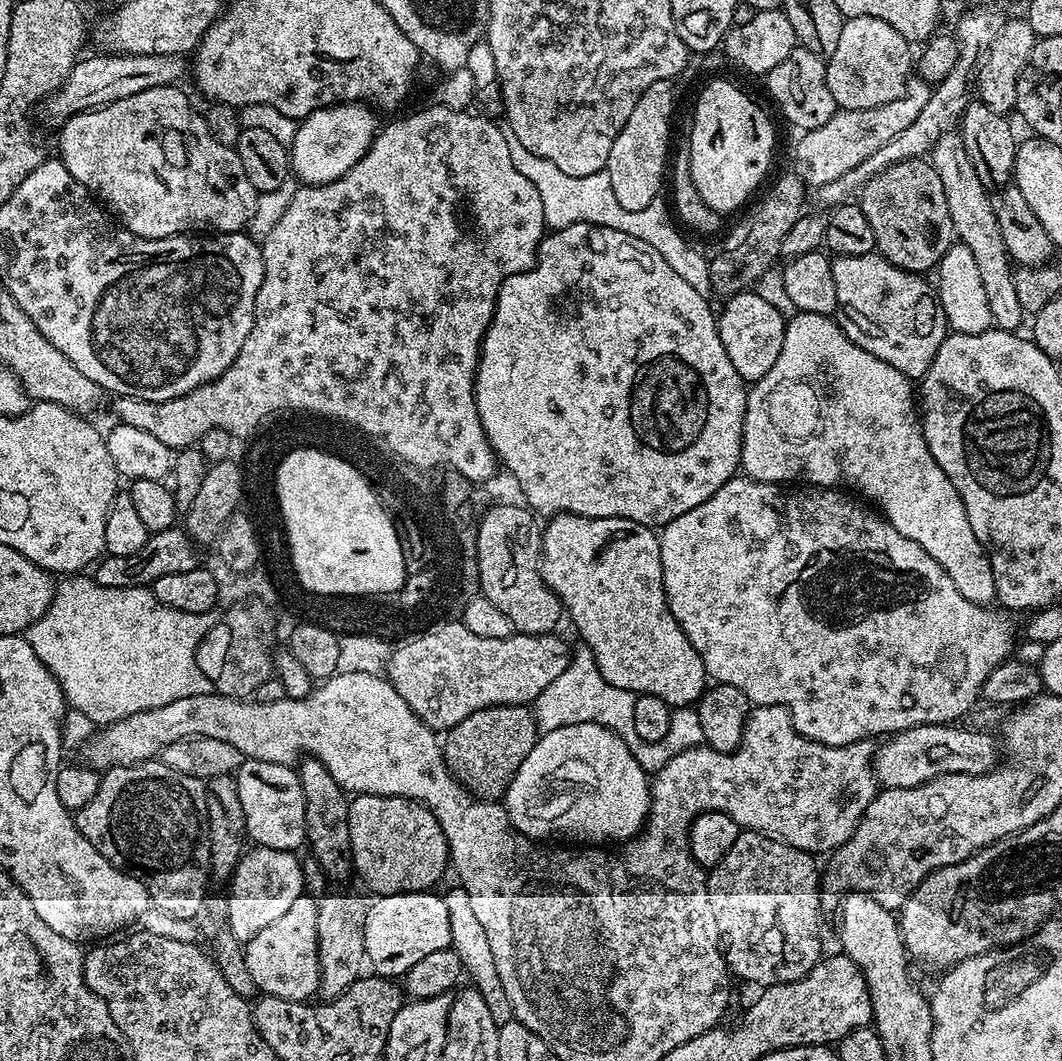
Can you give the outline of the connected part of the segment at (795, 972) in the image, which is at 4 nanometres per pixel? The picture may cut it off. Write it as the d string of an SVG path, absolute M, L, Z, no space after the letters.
M744 830L741 831L738 838L734 838L734 846L730 846L730 850L726 850L724 857L710 869L706 876L706 878L714 878L714 886L718 884L718 888L722 888L722 892L734 890L738 898L744 898L748 902L748 908L752 906L754 910L762 910L762 908L772 910L770 916L778 918L778 914L780 914L780 918L786 918L786 924L794 920L794 912L798 914L798 918L794 920L796 928L786 928L788 932L792 930L790 944L798 946L798 948L790 948L792 954L788 956L788 960L798 966L786 966L784 978L788 978L788 984L807 976L808 971L822 959L819 940L820 920L816 917L816 911L820 908L820 896L822 897L822 876L818 871L818 864L816 868L816 860L817 857L811 852L803 852L794 846L786 846L780 840L772 840L762 832Z

